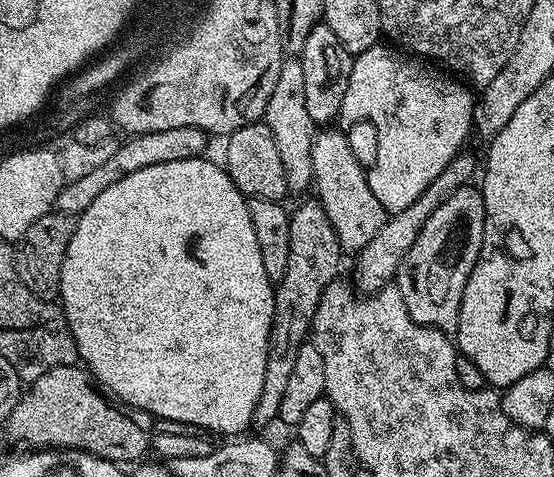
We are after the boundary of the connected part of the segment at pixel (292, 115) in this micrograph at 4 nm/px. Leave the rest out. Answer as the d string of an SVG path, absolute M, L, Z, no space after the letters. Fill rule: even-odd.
M291 56L284 61L281 76L277 80L277 88L273 88L273 96L269 96L265 121L267 127L273 132L277 152L281 155L281 165L285 168L288 191L292 195L310 191L315 180L313 144L317 127L313 120L309 120L309 112L305 108L305 72L301 72L298 57Z

